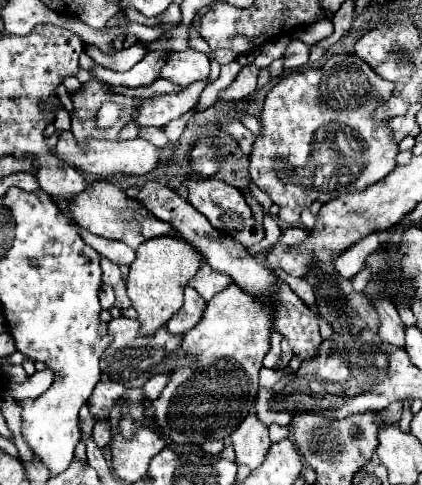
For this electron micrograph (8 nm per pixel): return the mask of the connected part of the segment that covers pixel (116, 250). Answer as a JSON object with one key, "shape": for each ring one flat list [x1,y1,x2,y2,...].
{"shape":[[79,228,79,230,81,230,83,240,85,240,91,248,95,248,101,256,109,258,111,262,115,262,115,264,119,264,119,266,121,266,121,264,129,266,129,264,135,260,135,250,129,248,127,244,121,244,121,242,115,242,115,240,107,240,107,238,101,238,101,236,93,236,93,234,85,232,83,228]]}

